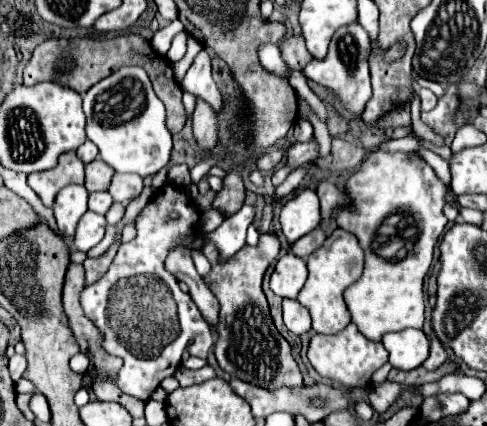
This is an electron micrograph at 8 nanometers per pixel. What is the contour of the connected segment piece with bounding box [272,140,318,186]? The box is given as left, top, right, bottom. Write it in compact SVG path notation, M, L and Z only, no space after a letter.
M316 140L306 142L306 144L292 144L292 146L288 146L288 150L286 150L286 164L274 172L272 184L274 184L274 186L282 184L282 182L286 180L286 176L288 176L294 168L298 168L300 164L316 158L316 154L318 154L318 144L316 144Z

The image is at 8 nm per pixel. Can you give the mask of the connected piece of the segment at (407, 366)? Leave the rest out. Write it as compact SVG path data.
M400 330L382 336L384 346L390 354L390 364L398 370L414 370L428 358L430 342L422 330Z

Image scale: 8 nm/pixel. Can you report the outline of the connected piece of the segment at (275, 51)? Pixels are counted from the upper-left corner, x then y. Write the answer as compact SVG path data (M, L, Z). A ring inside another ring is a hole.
M260 44L258 58L260 58L260 64L266 70L270 70L270 72L274 72L274 74L288 79L288 66L282 59L278 45Z

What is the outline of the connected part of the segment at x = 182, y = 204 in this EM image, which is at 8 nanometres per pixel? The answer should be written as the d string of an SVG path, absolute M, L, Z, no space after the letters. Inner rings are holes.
M174 184L162 186L138 214L136 238L122 244L108 272L96 284L84 288L84 294L80 294L84 314L104 336L102 348L124 360L122 368L114 376L114 384L142 402L150 400L164 378L174 376L190 338L194 344L188 350L198 358L206 358L214 344L210 326L200 316L190 294L180 290L178 280L164 266L168 252L180 246L182 236L196 234L198 222L200 212L196 210L196 202L188 196L188 190ZM172 210L180 214L176 222L166 220Z

